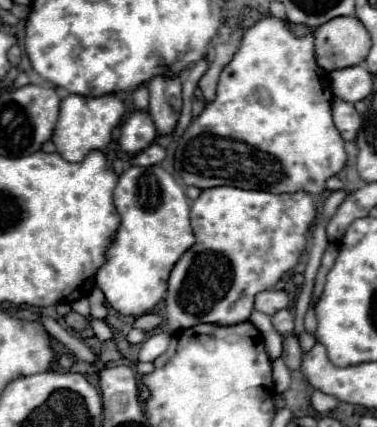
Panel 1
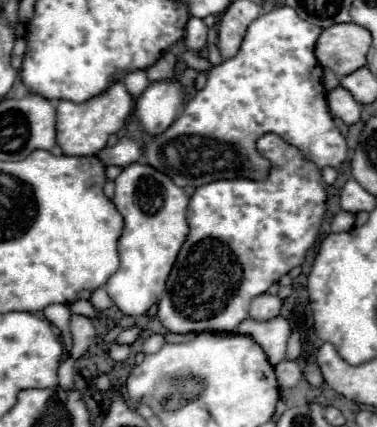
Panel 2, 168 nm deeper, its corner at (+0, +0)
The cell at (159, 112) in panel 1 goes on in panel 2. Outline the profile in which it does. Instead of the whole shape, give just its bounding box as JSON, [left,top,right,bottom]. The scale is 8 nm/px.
[146,52,176,82]

